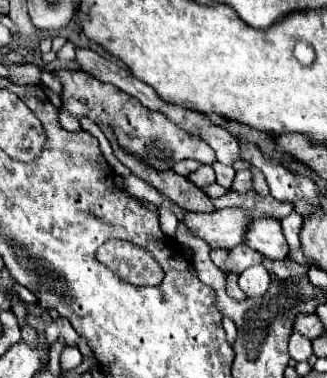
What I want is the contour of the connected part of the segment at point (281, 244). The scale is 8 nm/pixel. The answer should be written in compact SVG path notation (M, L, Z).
M275 218L255 220L245 234L245 244L271 260L285 260L289 254L289 244Z

